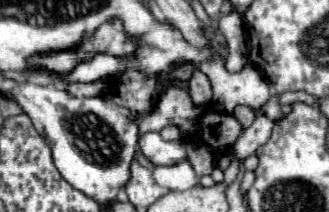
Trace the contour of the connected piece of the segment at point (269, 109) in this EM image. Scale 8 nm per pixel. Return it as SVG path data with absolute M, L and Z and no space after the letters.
M272 95L272 97L268 99L268 103L264 105L264 115L266 115L268 119L272 119L272 121L280 121L282 111L280 111L280 101L278 101L278 95Z

